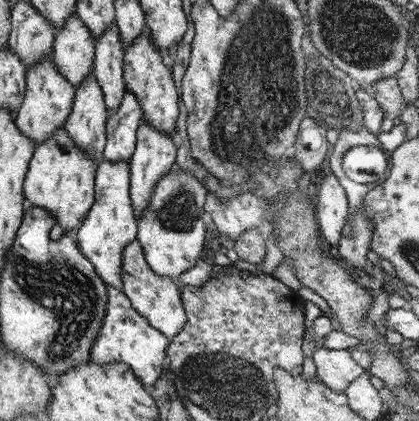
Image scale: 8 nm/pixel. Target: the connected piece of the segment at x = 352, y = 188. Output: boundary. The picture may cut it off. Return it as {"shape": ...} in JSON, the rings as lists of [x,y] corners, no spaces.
{"shape":[[[365,127],[361,129],[343,129],[339,131],[339,139],[337,143],[333,145],[333,151],[327,159],[327,167],[331,169],[331,173],[337,177],[337,183],[343,187],[345,195],[347,195],[347,203],[349,203],[349,211],[357,211],[357,207],[363,203],[367,191],[373,191],[375,187],[381,185],[381,181],[375,181],[375,183],[367,183],[367,185],[361,185],[361,183],[355,183],[351,179],[345,177],[345,171],[341,167],[341,159],[343,155],[353,149],[353,147],[379,147],[381,149],[381,143],[375,135],[371,135],[371,131],[367,131]]]}

